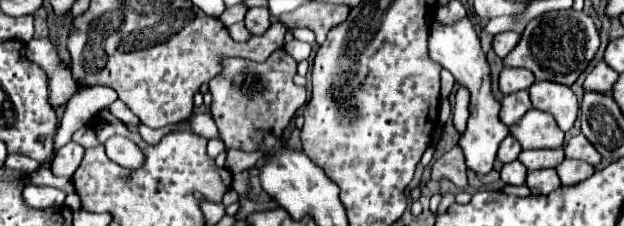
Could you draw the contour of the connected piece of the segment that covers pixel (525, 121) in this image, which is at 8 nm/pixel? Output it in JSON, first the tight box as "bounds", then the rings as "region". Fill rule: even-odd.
{"bounds":[510,108,564,148],"region":[[[534,108],[510,126],[510,134],[522,148],[562,148],[564,144],[564,132],[558,130],[554,118]]]}

